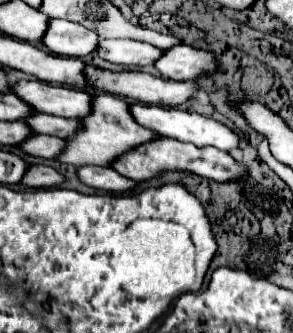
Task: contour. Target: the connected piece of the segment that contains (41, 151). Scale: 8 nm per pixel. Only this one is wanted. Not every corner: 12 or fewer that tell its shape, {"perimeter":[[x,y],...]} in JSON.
{"perimeter":[[30,134],[18,148],[28,156],[56,158],[64,142]]}

